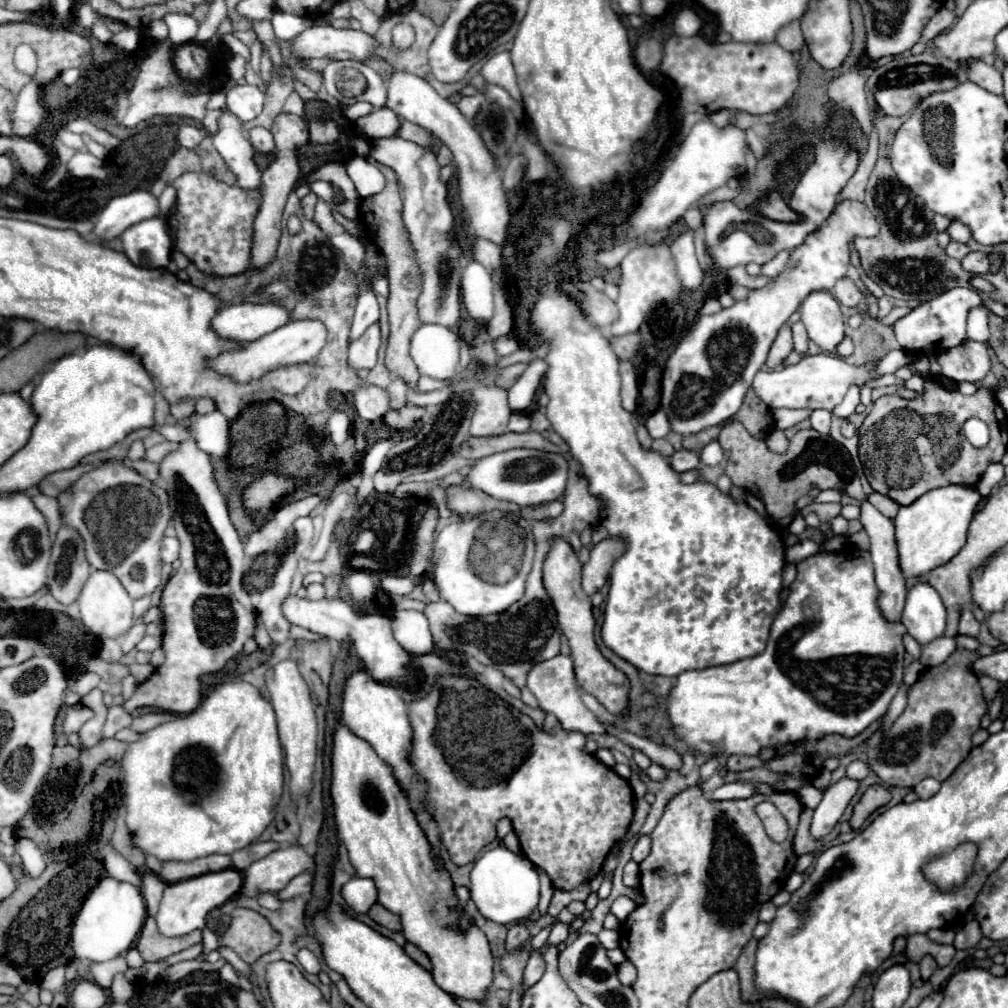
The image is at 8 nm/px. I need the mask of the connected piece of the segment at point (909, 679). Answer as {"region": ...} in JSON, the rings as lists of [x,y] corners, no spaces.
{"region":[[[912,661],[906,669],[904,669],[904,685],[912,685],[912,683],[916,683],[916,679],[920,677],[920,673],[922,673],[922,669],[924,669],[924,665],[920,663],[920,661]]]}

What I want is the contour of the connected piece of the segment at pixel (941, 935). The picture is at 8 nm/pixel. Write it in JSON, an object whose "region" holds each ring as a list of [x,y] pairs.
{"region":[[[932,929],[930,933],[928,933],[928,937],[934,941],[934,943],[952,943],[954,941],[954,931],[950,931],[950,929]]]}

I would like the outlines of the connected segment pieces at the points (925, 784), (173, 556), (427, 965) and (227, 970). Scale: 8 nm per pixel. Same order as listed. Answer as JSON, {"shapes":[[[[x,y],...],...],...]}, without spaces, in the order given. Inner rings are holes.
{"shapes":[[[[924,779],[920,785],[916,785],[914,787],[914,791],[916,791],[916,795],[920,797],[920,799],[930,799],[932,795],[936,795],[936,791],[940,789],[940,783],[936,781],[936,779]]],[[[164,537],[162,541],[162,561],[174,563],[178,559],[178,539],[176,537]]],[[[406,943],[406,951],[408,951],[408,955],[410,955],[420,967],[424,967],[426,971],[432,971],[432,963],[430,963],[428,955],[426,955],[422,949],[418,949],[414,943]]],[[[224,965],[218,973],[220,973],[220,981],[224,981],[226,985],[230,985],[234,989],[240,989],[238,987],[238,973],[232,969],[232,965]]]]}

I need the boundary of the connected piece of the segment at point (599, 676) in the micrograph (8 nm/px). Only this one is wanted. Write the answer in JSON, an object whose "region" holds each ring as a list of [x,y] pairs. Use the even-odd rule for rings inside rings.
{"region":[[[558,539],[552,549],[546,555],[544,561],[544,587],[552,595],[556,613],[558,613],[558,623],[562,633],[568,639],[568,645],[572,649],[572,659],[574,659],[574,671],[578,685],[594,695],[614,717],[624,717],[628,713],[628,691],[630,691],[630,681],[628,677],[614,667],[598,649],[594,641],[594,615],[592,615],[592,603],[590,597],[582,589],[582,563],[578,561],[574,549],[568,545],[568,541]]]}

